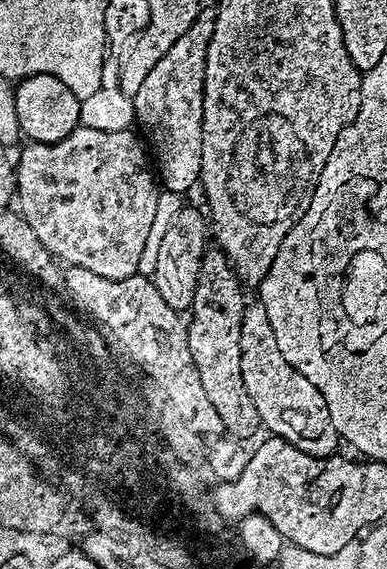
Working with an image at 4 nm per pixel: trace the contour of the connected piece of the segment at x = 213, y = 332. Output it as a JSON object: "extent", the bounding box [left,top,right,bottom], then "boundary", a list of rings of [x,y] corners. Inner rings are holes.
{"extent":[185,247,258,435],"boundary":[[[216,247],[206,248],[199,267],[199,279],[195,287],[195,299],[191,306],[191,312],[187,317],[185,338],[191,351],[193,370],[199,375],[199,383],[203,383],[203,391],[207,393],[207,399],[211,407],[215,407],[219,419],[223,419],[225,429],[230,434],[240,435],[248,429],[258,428],[255,403],[251,403],[251,395],[247,395],[247,387],[243,387],[243,371],[241,370],[241,356],[239,355],[239,327],[243,321],[243,311],[247,304],[247,298],[241,294],[242,282],[238,281],[236,273],[229,265],[229,258]]]}

